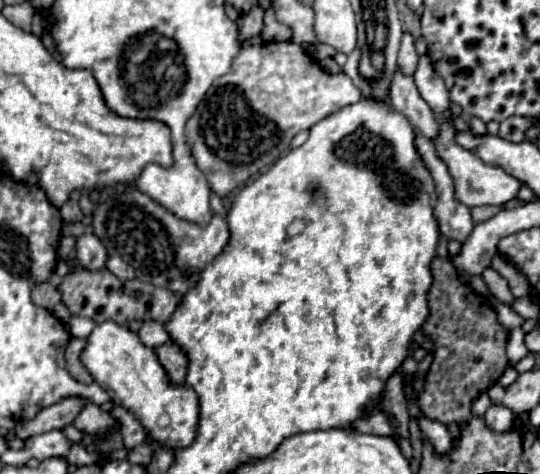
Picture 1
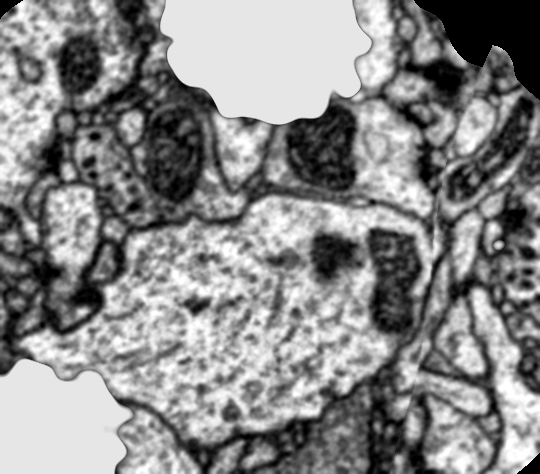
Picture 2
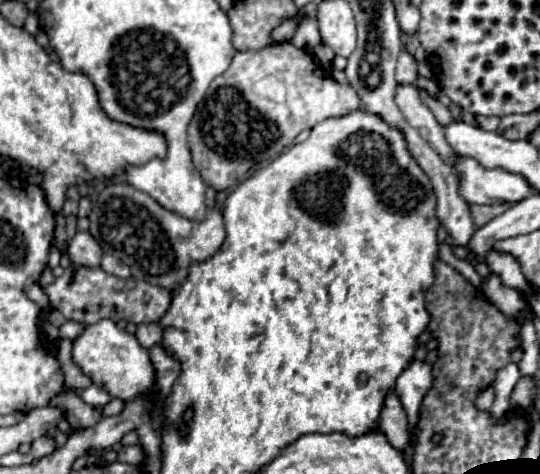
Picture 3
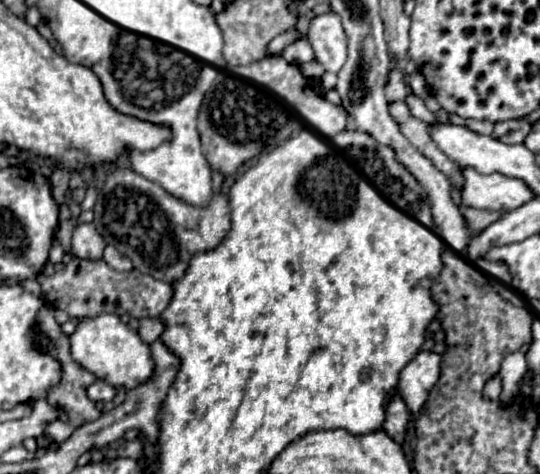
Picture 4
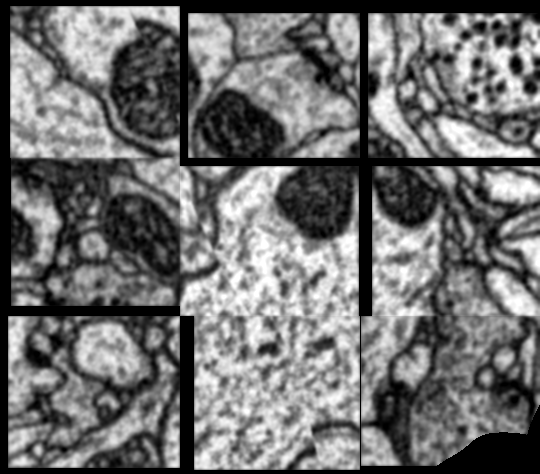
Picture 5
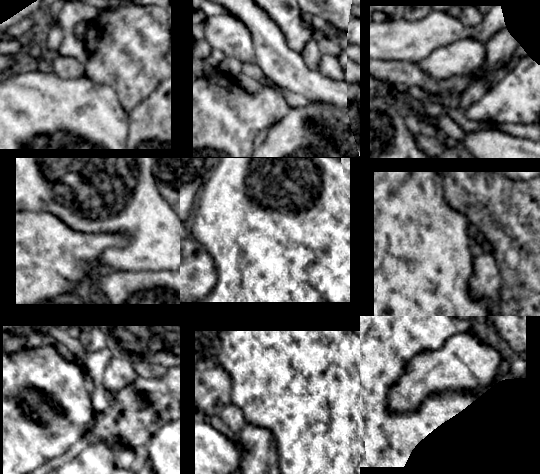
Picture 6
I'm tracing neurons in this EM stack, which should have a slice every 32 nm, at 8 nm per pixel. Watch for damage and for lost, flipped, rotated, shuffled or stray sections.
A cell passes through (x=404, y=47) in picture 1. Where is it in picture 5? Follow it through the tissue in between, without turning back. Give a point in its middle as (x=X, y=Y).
(x=409, y=87)

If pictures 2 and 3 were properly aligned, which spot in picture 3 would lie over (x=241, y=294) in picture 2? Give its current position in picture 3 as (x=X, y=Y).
(x=285, y=287)

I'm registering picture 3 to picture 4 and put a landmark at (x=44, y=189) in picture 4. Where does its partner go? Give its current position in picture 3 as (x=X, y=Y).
(x=37, y=198)

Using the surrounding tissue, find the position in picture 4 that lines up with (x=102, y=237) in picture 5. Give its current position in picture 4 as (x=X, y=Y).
(x=95, y=231)

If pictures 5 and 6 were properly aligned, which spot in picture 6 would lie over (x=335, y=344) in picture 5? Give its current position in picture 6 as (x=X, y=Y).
(x=395, y=307)

